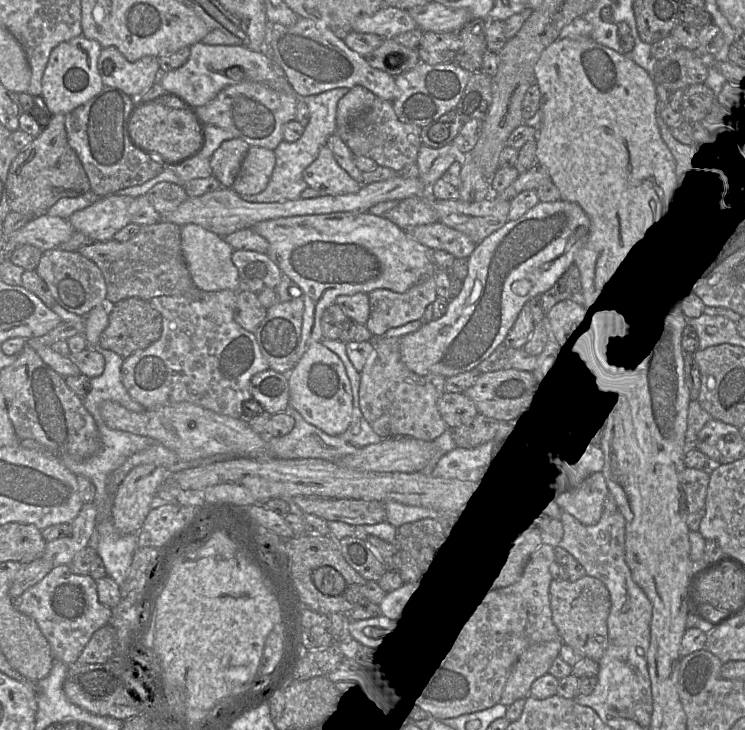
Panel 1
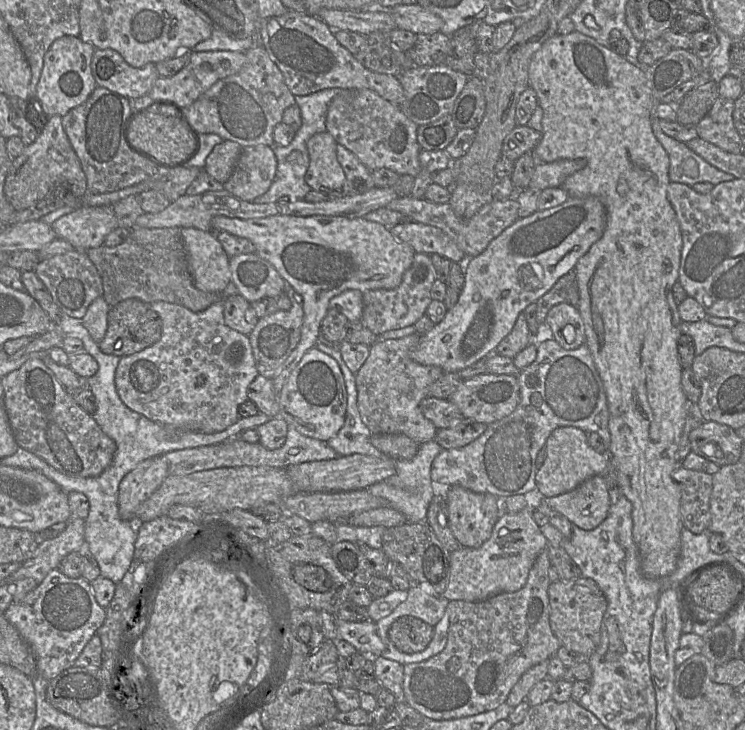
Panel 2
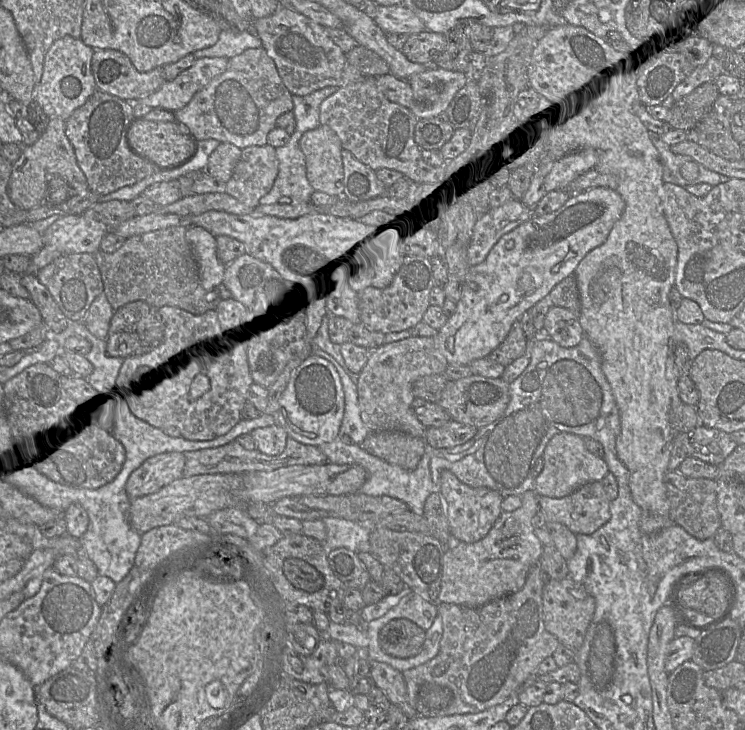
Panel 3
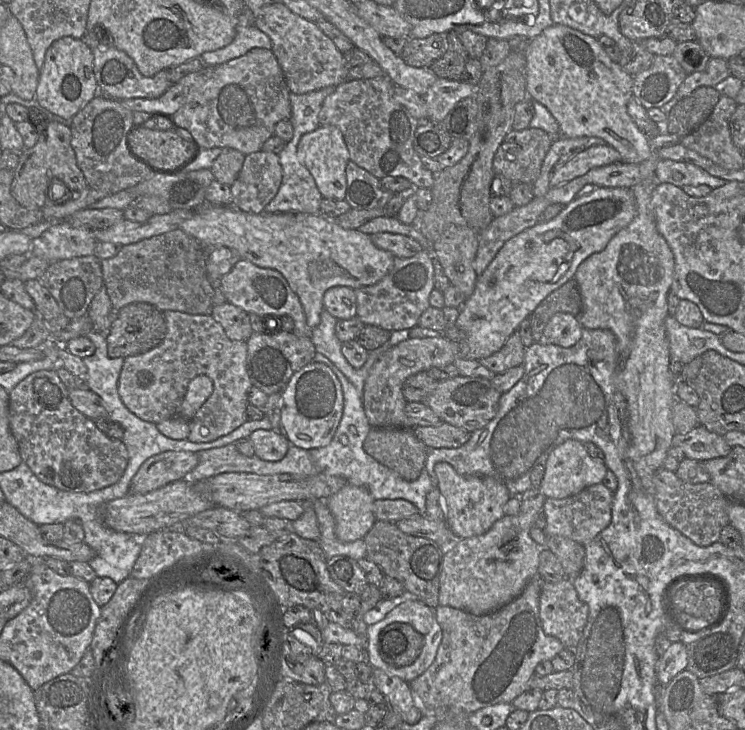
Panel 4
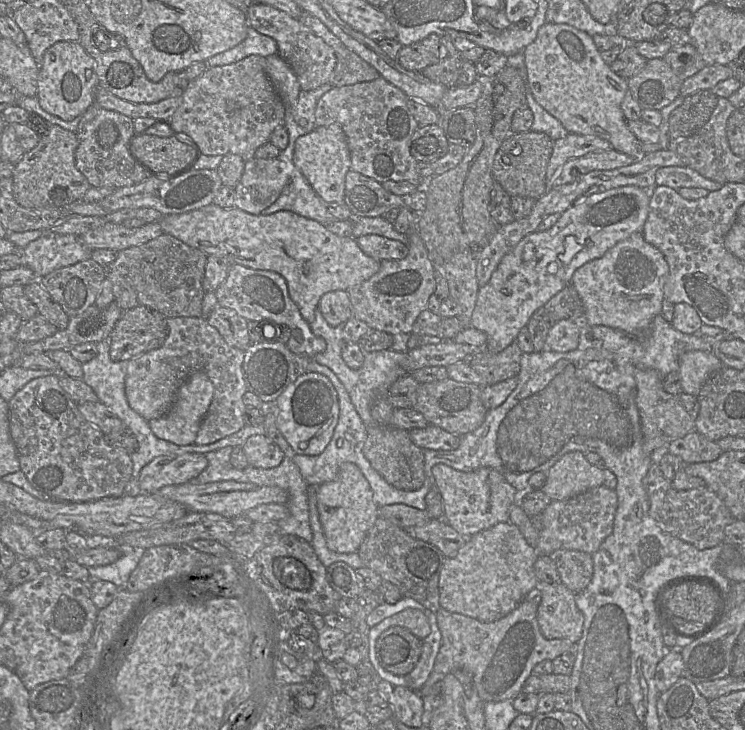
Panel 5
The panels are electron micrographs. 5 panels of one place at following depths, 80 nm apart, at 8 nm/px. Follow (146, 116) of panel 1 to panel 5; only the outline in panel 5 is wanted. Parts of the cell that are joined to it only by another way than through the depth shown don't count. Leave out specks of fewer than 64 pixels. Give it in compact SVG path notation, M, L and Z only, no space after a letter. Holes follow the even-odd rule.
M135 134L129 150L138 162L159 178L189 167L194 160L193 147L176 135Z

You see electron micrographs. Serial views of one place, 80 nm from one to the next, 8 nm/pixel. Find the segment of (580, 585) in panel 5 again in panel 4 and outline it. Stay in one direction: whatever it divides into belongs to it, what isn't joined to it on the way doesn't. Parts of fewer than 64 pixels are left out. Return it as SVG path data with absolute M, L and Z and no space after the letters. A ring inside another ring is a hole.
M553 536L548 540L547 548L559 559L566 579L574 579L583 569L585 561L584 545L561 536Z

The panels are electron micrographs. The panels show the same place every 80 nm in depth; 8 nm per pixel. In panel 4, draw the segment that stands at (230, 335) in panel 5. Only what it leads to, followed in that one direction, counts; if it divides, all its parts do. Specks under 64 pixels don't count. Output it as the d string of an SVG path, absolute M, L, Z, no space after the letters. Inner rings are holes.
M229 302L213 306L211 315L231 340L247 342L253 333L248 313Z

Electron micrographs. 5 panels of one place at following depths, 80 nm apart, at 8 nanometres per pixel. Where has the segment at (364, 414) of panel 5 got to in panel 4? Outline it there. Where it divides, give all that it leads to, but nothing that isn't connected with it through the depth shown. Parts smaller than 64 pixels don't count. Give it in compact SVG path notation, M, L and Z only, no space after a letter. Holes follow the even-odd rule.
M325 308L320 314L320 323L312 329L311 339L315 346L316 352L327 357L355 386L359 396L362 399L365 380L370 369L380 356L389 348L388 342L383 346L368 351L368 359L365 364L355 369L346 360L342 353L342 342L337 338L335 325L338 319L333 317Z

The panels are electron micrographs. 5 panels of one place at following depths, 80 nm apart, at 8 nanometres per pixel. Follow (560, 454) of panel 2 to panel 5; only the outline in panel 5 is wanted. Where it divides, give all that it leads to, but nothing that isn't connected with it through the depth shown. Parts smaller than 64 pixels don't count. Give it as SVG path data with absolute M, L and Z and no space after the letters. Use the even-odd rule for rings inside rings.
M573 451L561 457L548 470L541 490L552 501L561 501L598 487L603 482L603 470L590 464L584 453Z

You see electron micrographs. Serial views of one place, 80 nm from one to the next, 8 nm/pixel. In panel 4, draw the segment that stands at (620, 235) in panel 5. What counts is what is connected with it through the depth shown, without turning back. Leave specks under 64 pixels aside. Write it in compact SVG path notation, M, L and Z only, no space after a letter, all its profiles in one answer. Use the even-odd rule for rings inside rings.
M595 188L593 190L588 191L584 195L576 198L568 205L566 205L563 210L552 220L542 223L538 222L535 226L524 230L523 232L517 234L516 236L509 239L499 250L495 258L486 268L486 270L477 277L476 286L473 294L465 300L464 304L460 310L459 316L456 320L455 326L458 327L466 334L465 340L459 342L460 345L460 356L459 358L463 359L473 359L480 360L483 358L487 358L492 354L498 352L506 343L508 338L516 331L519 330L519 326L521 322L530 316L536 307L553 291L561 287L567 281L574 278L576 270L578 266L591 254L602 251L611 238L619 232L621 229L625 228L627 225L631 223L637 213L637 206L634 195L630 188Z

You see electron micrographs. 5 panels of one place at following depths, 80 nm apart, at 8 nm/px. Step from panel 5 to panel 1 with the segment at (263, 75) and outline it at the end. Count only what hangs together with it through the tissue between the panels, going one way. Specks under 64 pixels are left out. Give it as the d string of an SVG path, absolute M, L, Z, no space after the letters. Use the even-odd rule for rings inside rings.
M245 81L223 88L210 102L197 108L191 108L191 110L201 131L204 129L204 125L210 124L232 132L234 138L244 140L249 146L274 150L283 141L283 126L285 123L295 119L296 103L296 94L286 94L262 83Z

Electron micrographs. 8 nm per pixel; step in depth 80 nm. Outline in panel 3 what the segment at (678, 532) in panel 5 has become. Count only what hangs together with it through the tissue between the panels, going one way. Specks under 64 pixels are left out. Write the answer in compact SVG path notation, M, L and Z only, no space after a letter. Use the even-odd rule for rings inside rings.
M669 470L665 473L663 482L670 505L670 520L699 540L713 538L721 527L721 518L717 510L716 481L707 478L688 478L677 470Z

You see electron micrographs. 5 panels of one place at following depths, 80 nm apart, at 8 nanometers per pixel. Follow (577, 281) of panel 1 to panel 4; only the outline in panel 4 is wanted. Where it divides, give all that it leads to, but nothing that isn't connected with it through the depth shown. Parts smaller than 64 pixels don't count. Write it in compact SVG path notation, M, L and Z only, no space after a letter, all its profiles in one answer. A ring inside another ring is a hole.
M572 278L548 295L531 314L532 335L535 342L541 342L544 329L556 313L569 313L579 318L582 312L582 298L577 281Z

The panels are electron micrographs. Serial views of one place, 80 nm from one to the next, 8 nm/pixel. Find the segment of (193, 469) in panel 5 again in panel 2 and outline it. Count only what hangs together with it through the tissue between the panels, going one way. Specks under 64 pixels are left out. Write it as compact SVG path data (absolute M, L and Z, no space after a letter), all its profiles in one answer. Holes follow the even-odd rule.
M164 455L148 458L127 473L118 491L118 511L121 519L132 521L138 507L147 500L169 475Z

